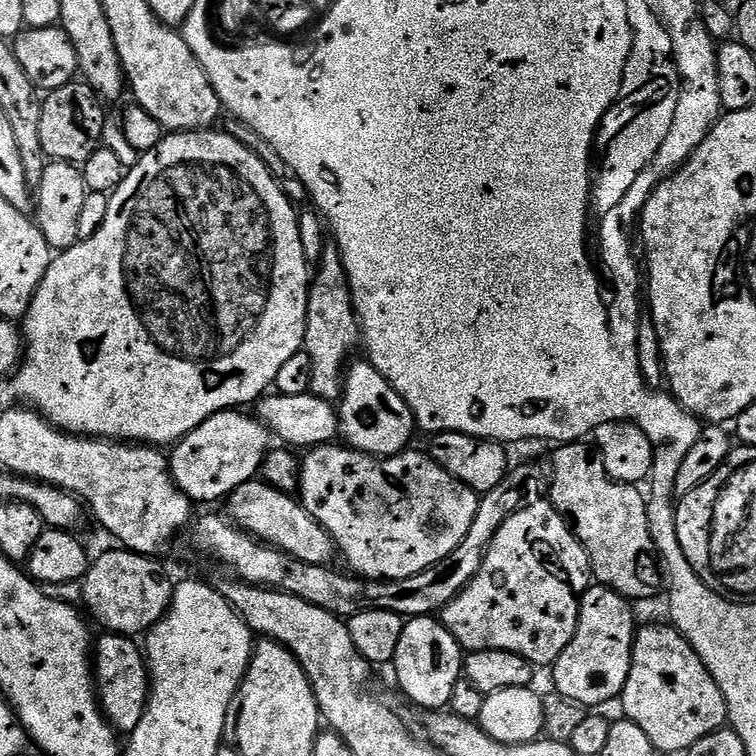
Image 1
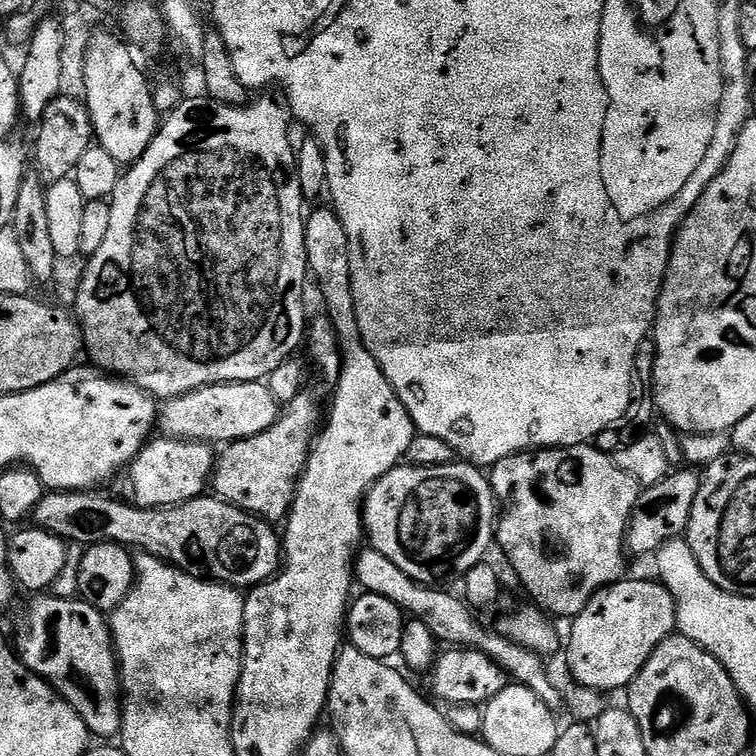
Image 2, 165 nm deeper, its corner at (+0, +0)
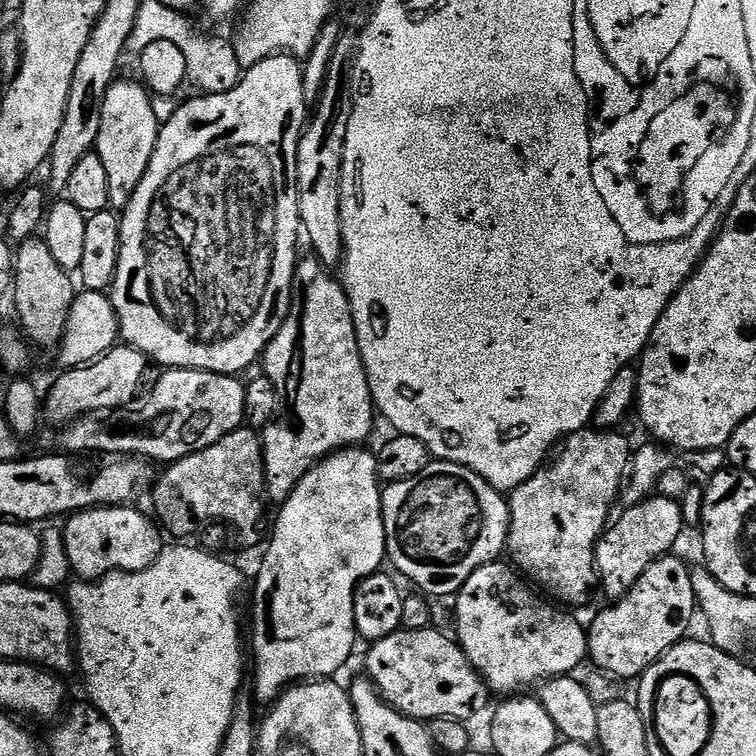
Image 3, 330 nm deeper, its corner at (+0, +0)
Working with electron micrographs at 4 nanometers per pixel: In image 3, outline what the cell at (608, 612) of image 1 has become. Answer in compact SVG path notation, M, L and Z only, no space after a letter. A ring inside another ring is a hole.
M673 554L660 557L645 572L638 582L625 596L609 603L609 608L604 608L592 620L592 625L587 625L588 655L591 663L602 670L610 670L610 674L618 674L625 678L639 678L666 650L685 639L686 626L690 625L690 618L698 609L694 582L692 581L692 568L679 560Z

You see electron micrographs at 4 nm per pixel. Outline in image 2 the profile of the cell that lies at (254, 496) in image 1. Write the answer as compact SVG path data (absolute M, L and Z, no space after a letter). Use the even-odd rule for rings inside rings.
M371 546L361 547L357 552L354 580L359 587L361 584L364 592L382 594L382 598L390 598L390 602L394 602L411 619L421 620L441 645L467 646L486 654L491 660L498 662L498 666L502 666L505 674L515 683L534 690L534 694L538 694L538 698L542 698L548 708L556 710L561 707L562 692L559 687L556 689L556 684L544 665L547 664L545 657L534 650L526 650L526 646L518 646L518 642L510 642L510 638L491 627L483 628L472 613L475 611L459 595L451 596L448 592L439 592L439 587L411 580L402 570L398 570L398 566L394 566L394 562L390 562L390 558L386 558L386 554Z

